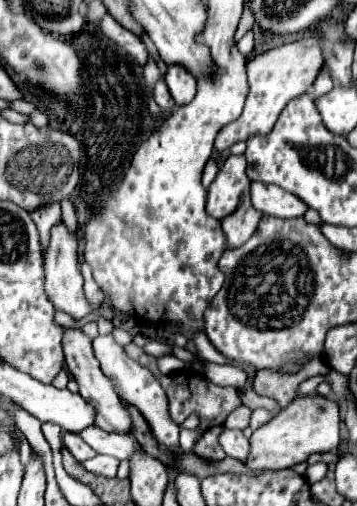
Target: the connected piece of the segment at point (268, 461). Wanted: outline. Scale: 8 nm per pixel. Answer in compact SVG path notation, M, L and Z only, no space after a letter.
M304 395L292 399L266 425L262 425L252 433L250 453L244 465L252 471L280 471L304 463L312 453L334 451L338 443L340 443L338 403L320 395Z

